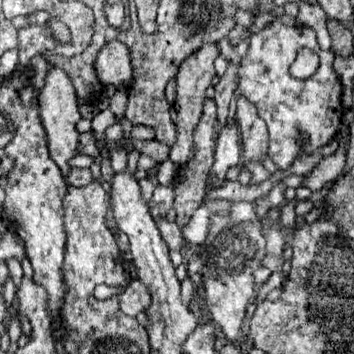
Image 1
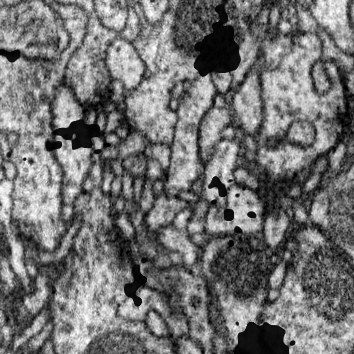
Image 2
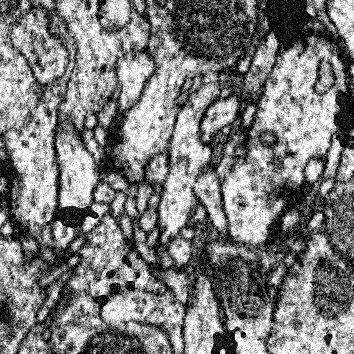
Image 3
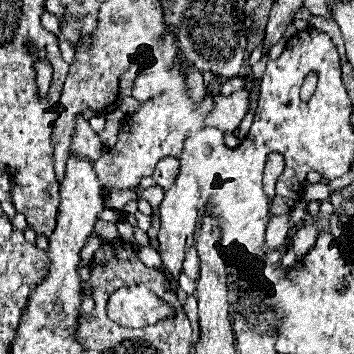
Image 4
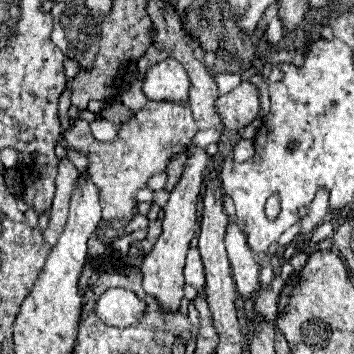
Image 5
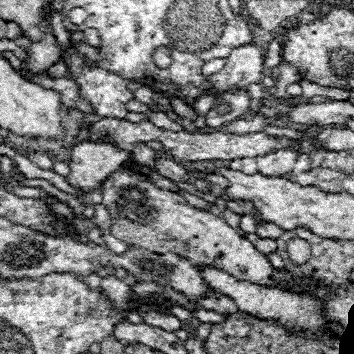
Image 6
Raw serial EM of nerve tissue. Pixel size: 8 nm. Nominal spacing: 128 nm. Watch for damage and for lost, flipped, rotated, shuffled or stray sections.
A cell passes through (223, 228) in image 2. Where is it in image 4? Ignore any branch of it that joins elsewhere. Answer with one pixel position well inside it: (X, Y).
(319, 138)

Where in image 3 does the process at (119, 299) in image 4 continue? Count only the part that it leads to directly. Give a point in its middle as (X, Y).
(138, 306)

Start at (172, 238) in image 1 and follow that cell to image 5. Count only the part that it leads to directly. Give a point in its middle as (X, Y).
(195, 276)

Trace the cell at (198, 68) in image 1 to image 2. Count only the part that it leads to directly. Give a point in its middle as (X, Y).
(187, 166)

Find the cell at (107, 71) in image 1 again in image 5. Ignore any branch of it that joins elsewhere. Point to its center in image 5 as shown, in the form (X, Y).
(167, 82)

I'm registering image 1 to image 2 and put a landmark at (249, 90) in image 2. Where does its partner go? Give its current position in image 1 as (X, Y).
(251, 85)

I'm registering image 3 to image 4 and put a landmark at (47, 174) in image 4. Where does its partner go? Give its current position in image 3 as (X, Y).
(49, 172)

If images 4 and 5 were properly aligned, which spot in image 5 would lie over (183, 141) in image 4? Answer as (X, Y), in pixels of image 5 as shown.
(183, 137)

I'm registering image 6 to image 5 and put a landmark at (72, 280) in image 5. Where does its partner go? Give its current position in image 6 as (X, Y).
(266, 293)

